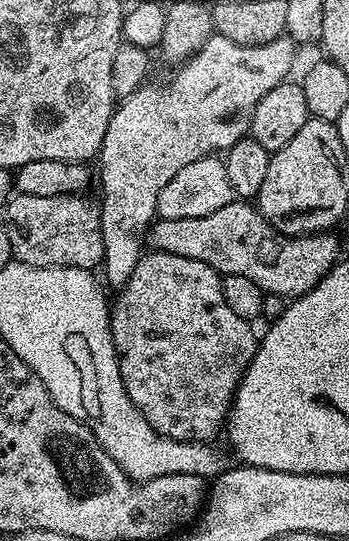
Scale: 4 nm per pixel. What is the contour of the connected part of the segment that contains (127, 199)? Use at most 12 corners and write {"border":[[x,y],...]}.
{"border":[[213,35],[112,110],[103,280],[119,291],[162,187],[234,147],[296,61]]}

